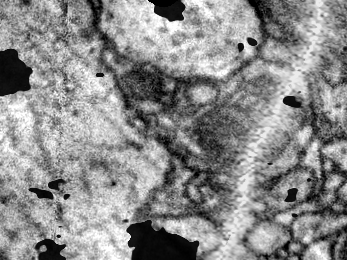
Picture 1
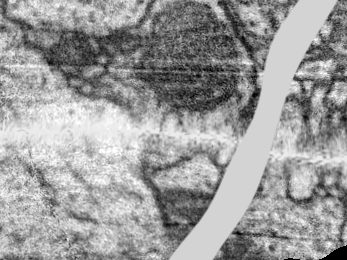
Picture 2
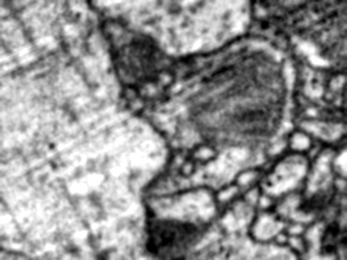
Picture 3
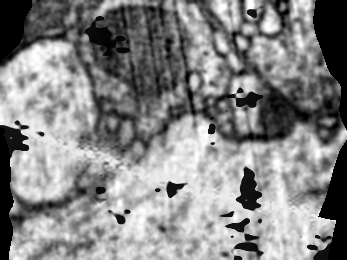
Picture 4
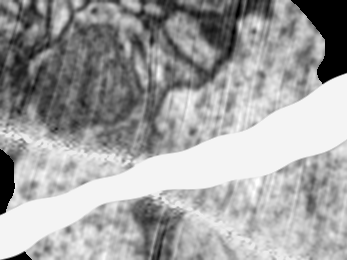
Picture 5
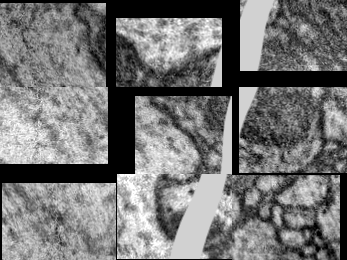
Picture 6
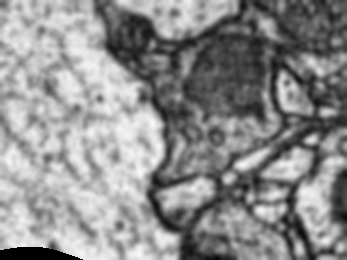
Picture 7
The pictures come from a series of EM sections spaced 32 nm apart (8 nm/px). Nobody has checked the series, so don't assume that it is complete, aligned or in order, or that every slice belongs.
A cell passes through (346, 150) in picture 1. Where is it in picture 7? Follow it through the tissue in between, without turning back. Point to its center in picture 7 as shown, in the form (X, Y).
(293, 98)

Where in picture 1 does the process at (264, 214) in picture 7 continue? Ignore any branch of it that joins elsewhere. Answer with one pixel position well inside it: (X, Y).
(268, 237)

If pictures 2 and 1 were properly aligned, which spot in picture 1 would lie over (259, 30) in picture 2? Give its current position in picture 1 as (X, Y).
(331, 115)

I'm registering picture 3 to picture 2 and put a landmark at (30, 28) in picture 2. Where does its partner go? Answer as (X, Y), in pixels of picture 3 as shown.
(104, 20)

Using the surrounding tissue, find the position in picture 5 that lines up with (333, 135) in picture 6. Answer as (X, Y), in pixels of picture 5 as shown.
(66, 12)

